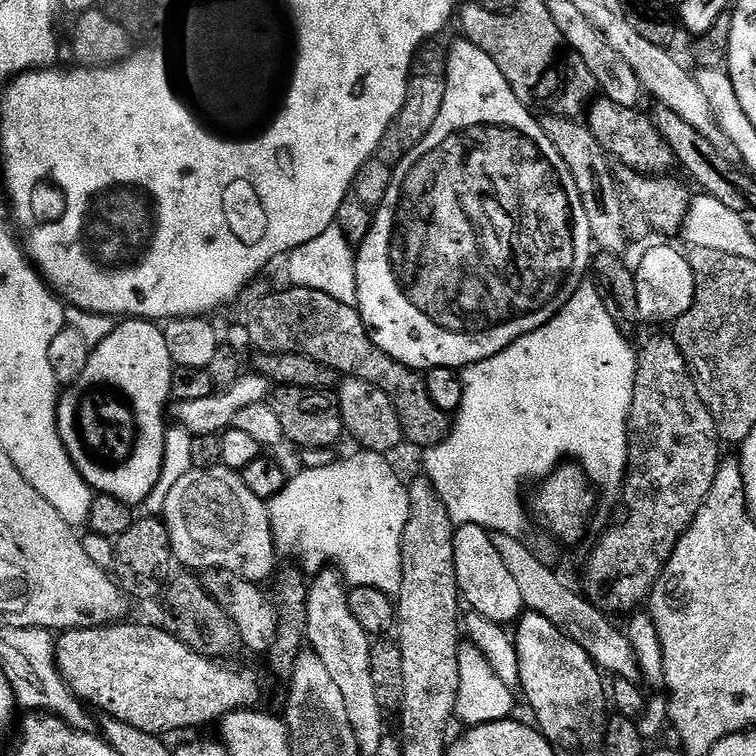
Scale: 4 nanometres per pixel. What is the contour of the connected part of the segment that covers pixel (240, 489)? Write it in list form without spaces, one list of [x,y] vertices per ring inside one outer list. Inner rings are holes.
[[[215,467],[188,472],[166,499],[162,519],[170,534],[172,555],[188,570],[232,572],[251,584],[263,585],[278,568],[268,504],[244,485],[239,471]]]

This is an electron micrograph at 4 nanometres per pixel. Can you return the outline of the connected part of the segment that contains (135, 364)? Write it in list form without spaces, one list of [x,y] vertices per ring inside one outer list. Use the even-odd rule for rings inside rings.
[[[125,319],[88,353],[86,370],[59,393],[56,401],[56,429],[66,454],[93,493],[110,495],[127,506],[143,505],[162,473],[164,411],[170,408],[174,365],[166,346],[163,327],[150,320]]]

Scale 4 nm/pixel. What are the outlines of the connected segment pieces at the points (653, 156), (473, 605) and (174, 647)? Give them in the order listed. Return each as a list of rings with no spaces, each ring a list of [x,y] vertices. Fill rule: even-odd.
[[[599,98],[588,108],[586,123],[590,134],[598,138],[598,146],[613,161],[619,163],[631,172],[638,172],[642,176],[663,176],[671,173],[671,168],[676,164],[676,155],[666,146],[666,142],[652,122],[651,115],[647,111],[640,112],[639,107],[627,108],[618,106],[618,102],[607,98]]]
[[[462,524],[454,531],[455,580],[463,603],[473,612],[501,626],[515,623],[525,611],[522,594],[495,549],[491,533],[477,524]]]
[[[117,622],[102,628],[74,628],[59,633],[56,665],[72,693],[89,709],[105,712],[105,717],[121,720],[138,730],[163,737],[164,732],[215,725],[232,712],[252,710],[260,700],[260,676],[252,668],[231,668],[231,663],[208,659],[194,653],[163,627]]]

